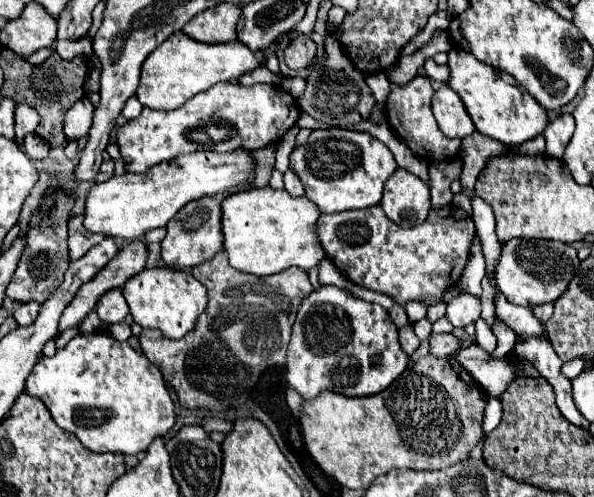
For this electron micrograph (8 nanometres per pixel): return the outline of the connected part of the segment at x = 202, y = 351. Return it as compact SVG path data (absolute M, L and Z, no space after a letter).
M220 250L212 260L192 268L192 274L208 290L208 308L198 316L196 326L180 340L166 338L160 330L142 330L140 346L146 358L160 368L164 380L174 388L180 406L204 408L222 412L226 408L242 408L258 382L258 376L268 368L286 368L286 346L290 342L292 324L302 300L314 290L304 270L284 270L274 276L254 276L228 266L226 252Z

